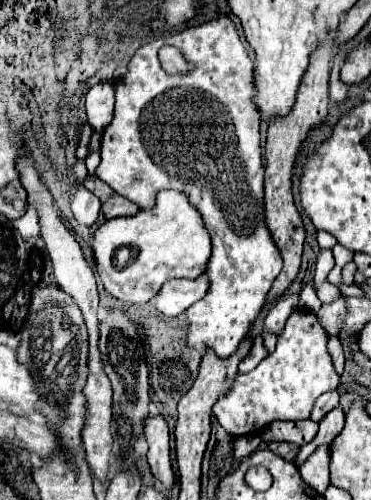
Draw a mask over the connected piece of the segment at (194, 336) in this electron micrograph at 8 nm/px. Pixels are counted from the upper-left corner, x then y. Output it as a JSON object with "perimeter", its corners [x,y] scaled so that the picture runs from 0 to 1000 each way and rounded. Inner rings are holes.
{"perimeter":[[[582,36],[582,40],[561,40],[539,52],[518,52],[518,56],[501,56],[469,72],[442,72],[442,76],[426,76],[426,80],[410,80],[404,88],[388,88],[367,108],[361,116],[350,120],[345,128],[345,148],[329,152],[323,160],[313,160],[313,212],[307,212],[307,236],[302,244],[286,252],[286,260],[275,264],[275,284],[270,284],[270,332],[259,340],[259,352],[286,364],[307,384],[329,388],[334,396],[356,400],[361,408],[372,408],[377,420],[394,420],[394,416],[415,416],[420,408],[420,384],[426,380],[485,380],[507,392],[512,408],[528,412],[528,420],[544,428],[544,440],[550,440],[550,452],[561,456],[566,464],[566,476],[571,476],[571,512],[561,520],[561,536],[555,536],[555,552],[561,552],[561,584],[555,592],[528,604],[523,612],[512,612],[496,632],[507,640],[507,668],[501,668],[501,688],[528,696],[528,692],[550,692],[550,696],[566,696],[582,704],[588,716],[615,716],[625,712],[647,684],[668,672],[685,640],[695,636],[706,612],[717,608],[717,588],[722,580],[733,576],[733,564],[739,556],[749,552],[755,536],[760,536],[760,512],[755,512],[755,500],[749,492],[739,488],[733,472],[728,472],[728,460],[717,456],[717,444],[712,444],[712,324],[706,324],[706,292],[701,292],[701,224],[690,216],[690,176],[685,176],[685,128],[631,56],[631,48],[620,44],[620,36]],[[437,92],[474,92],[485,96],[491,112],[501,124],[518,128],[518,140],[501,144],[501,148],[453,148],[442,144],[431,120],[426,120],[426,100]]]}

